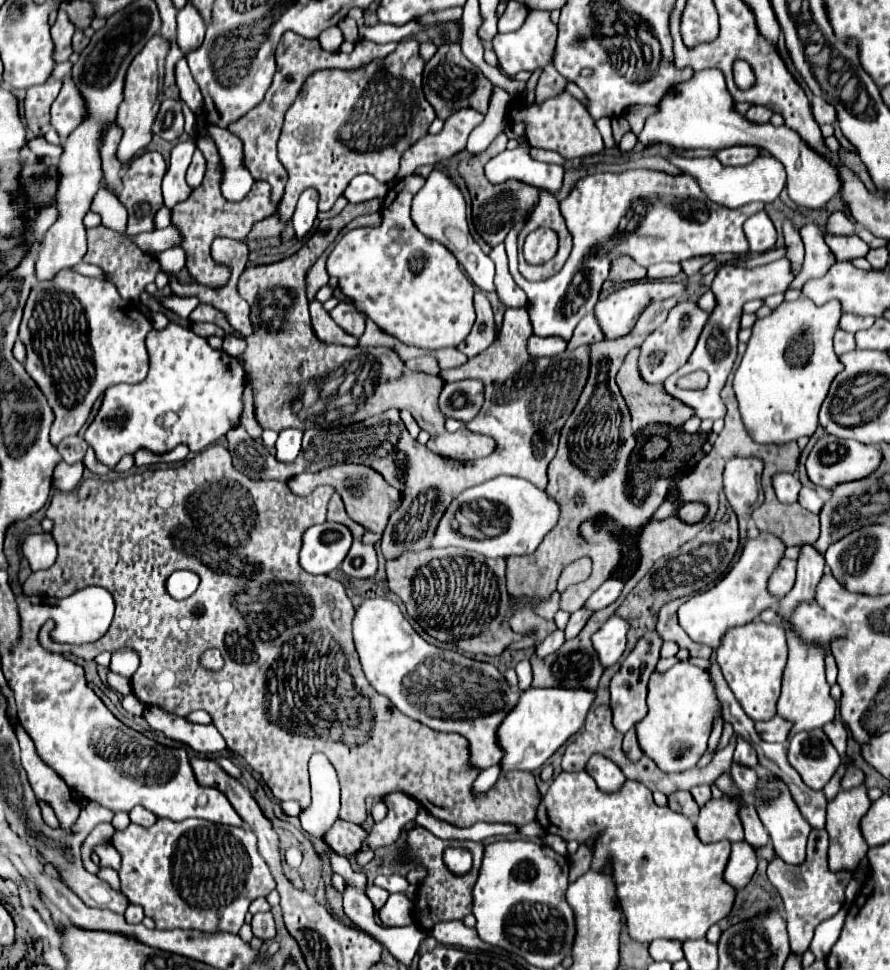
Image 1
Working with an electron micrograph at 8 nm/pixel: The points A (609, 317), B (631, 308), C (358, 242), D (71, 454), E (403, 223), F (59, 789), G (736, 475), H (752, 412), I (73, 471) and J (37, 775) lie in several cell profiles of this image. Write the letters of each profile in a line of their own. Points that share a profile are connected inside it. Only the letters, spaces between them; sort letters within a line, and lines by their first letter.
A B
C E
D
F J
G
H
I

